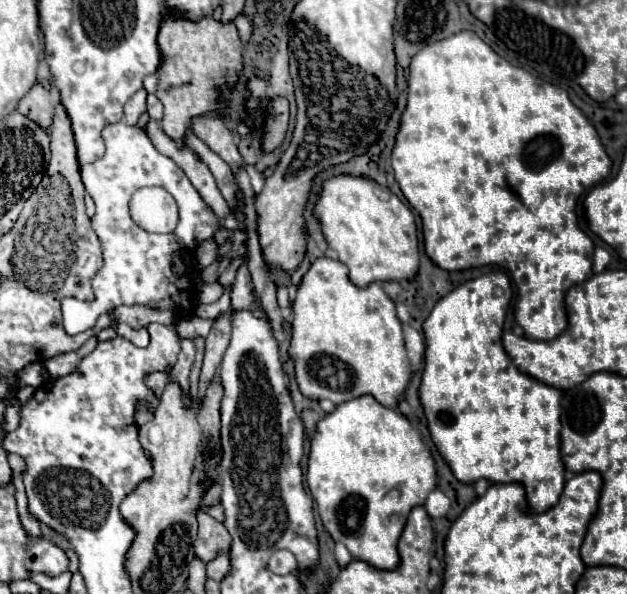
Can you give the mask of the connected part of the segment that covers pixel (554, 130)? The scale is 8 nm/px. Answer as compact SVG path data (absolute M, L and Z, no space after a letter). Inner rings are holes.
M461 31L447 39L441 39L439 43L431 43L431 45L423 47L423 51L419 51L415 55L415 59L411 59L411 65L409 65L407 107L401 115L399 131L395 135L391 165L395 171L395 181L399 183L405 199L419 213L419 217L423 221L425 253L437 267L441 267L445 271L463 271L463 269L483 267L483 265L503 267L511 275L515 289L517 289L515 321L525 331L525 337L537 339L537 341L547 341L547 339L555 339L557 335L561 335L565 331L565 327L567 327L565 305L563 305L565 293L569 291L571 285L583 283L585 279L591 277L591 259L593 259L593 243L577 227L575 199L577 199L577 195L581 195L581 191L593 187L595 183L599 183L601 179L605 179L609 175L611 159L603 151L599 135L593 129L593 125L571 103L569 95L563 89L533 77L531 73L527 73L521 67L513 67L509 61L499 57L485 41L481 41L473 31Z

